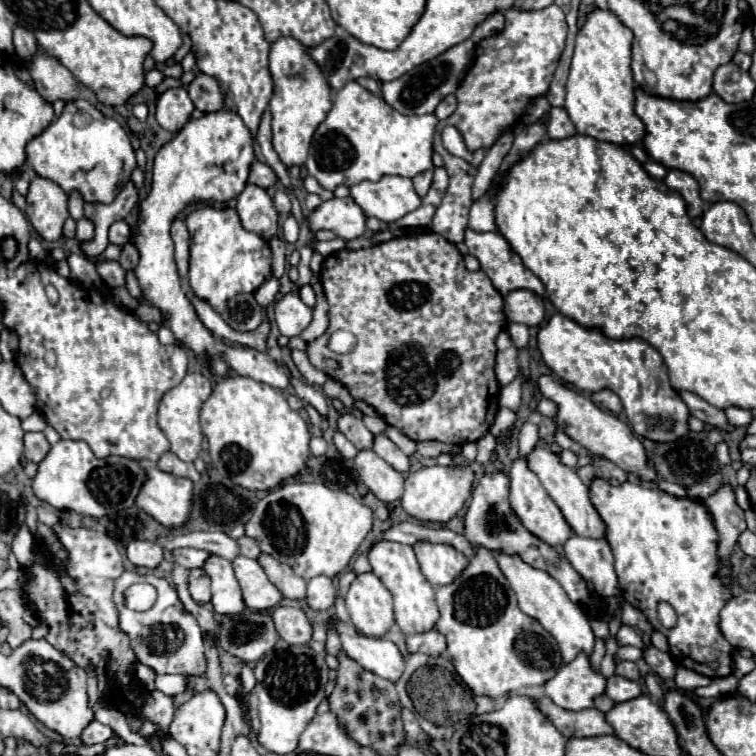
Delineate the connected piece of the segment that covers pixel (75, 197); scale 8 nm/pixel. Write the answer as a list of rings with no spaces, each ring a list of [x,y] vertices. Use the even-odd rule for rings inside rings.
[[[73,192],[73,194],[69,194],[69,216],[73,218],[73,220],[79,220],[79,218],[83,218],[83,198],[81,198],[81,194],[79,192]]]

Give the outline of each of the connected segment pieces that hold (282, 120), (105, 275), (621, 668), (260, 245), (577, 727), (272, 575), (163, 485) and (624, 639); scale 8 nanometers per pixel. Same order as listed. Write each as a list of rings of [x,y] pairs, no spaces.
[[[277,38],[271,44],[269,68],[275,82],[273,98],[269,102],[273,114],[273,148],[287,168],[299,166],[307,160],[313,132],[331,110],[331,88],[319,66],[311,62],[305,46],[295,38]]]
[[[101,262],[97,264],[97,272],[107,286],[111,288],[125,286],[125,270],[121,268],[119,262]]]
[[[619,660],[617,662],[617,670],[615,674],[623,676],[623,678],[629,678],[629,680],[639,680],[639,668],[635,662],[625,662],[625,660]]]
[[[199,208],[195,212],[191,212],[185,220],[189,234],[191,234],[191,258],[189,258],[189,286],[193,290],[193,294],[205,302],[209,302],[209,306],[215,312],[223,312],[227,306],[227,300],[233,298],[239,292],[255,292],[271,274],[271,248],[267,244],[267,240],[263,240],[259,234],[253,234],[249,230],[243,230],[239,216],[233,208]]]
[[[541,696],[535,704],[565,738],[613,734],[613,728],[607,724],[605,714],[601,714],[597,708],[585,708],[573,712],[553,704],[553,700],[547,696]]]
[[[261,554],[259,564],[263,566],[269,580],[277,586],[277,590],[281,590],[283,598],[289,598],[289,600],[303,600],[305,598],[307,582],[303,578],[299,578],[297,574],[293,574],[293,570],[289,566],[277,562],[269,554]]]
[[[145,468],[145,486],[137,494],[137,506],[151,514],[167,528],[181,526],[189,520],[193,484],[159,468]]]
[[[621,626],[619,632],[617,632],[617,636],[615,636],[615,640],[617,640],[619,646],[631,644],[631,646],[637,646],[637,648],[645,650],[645,644],[643,644],[641,636],[639,636],[639,634],[635,632],[635,628],[631,628],[631,626]]]

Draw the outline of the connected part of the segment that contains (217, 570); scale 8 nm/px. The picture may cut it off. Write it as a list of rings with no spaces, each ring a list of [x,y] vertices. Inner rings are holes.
[[[211,554],[205,560],[203,570],[207,572],[207,576],[211,578],[211,604],[215,608],[215,612],[219,614],[239,614],[241,610],[245,610],[243,598],[241,598],[241,588],[239,582],[233,574],[233,566],[229,560]]]

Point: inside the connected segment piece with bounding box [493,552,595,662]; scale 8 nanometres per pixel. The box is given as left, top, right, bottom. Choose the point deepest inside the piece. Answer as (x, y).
(540, 596)

